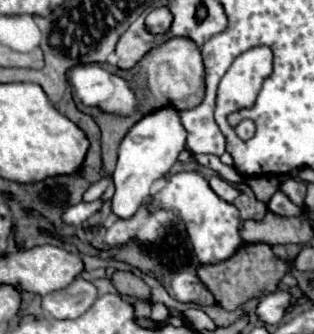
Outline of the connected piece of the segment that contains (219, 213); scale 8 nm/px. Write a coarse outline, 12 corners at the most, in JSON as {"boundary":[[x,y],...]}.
{"boundary":[[178,172],[150,208],[178,210],[202,264],[242,244],[236,206]]}

